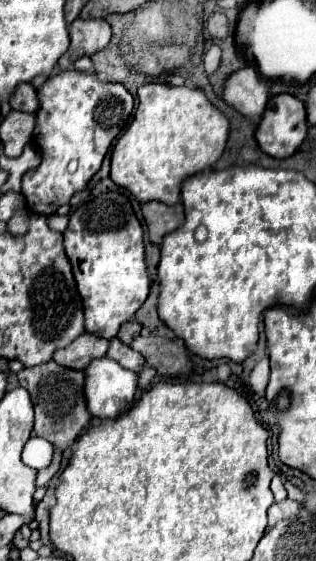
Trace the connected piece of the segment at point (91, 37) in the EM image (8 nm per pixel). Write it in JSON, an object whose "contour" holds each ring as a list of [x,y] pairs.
{"contour":[[[77,18],[69,24],[69,38],[71,46],[59,60],[61,70],[71,70],[77,58],[93,56],[95,52],[103,50],[111,40],[111,28],[101,18],[89,18],[89,20]]]}

